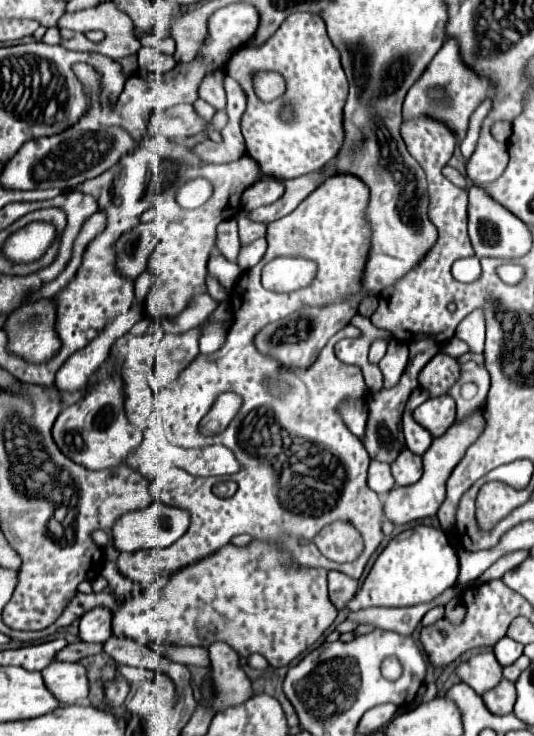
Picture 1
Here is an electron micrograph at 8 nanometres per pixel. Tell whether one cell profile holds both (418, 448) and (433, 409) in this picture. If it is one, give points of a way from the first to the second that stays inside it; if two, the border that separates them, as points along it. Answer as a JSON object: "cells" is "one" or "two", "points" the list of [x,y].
{"cells":"two","points":[[413,411],[414,420],[418,422],[418,424],[421,424],[424,428],[426,428],[426,430],[430,432],[433,438]]}

